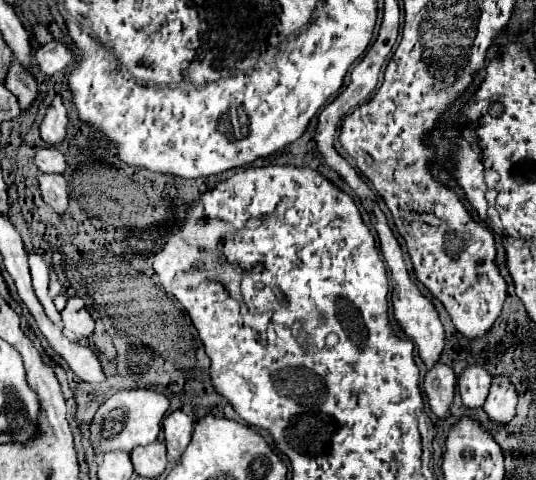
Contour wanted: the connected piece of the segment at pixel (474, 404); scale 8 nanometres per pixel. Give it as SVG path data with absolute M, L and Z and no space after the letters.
M469 366L459 378L459 394L469 410L477 410L485 404L491 388L491 376L483 366Z

